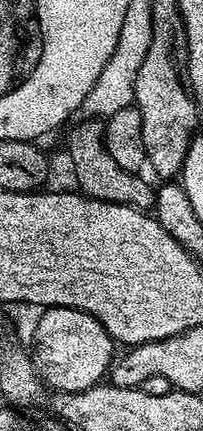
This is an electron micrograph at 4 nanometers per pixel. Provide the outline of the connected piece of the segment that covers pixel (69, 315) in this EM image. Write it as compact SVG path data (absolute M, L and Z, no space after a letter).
M46 308L33 328L31 355L41 383L53 392L82 392L102 383L115 359L115 341L91 314L74 308Z

